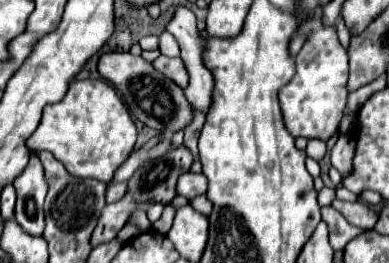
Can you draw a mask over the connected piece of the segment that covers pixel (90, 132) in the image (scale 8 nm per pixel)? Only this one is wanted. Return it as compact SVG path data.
M73 80L65 98L43 110L41 124L29 136L27 146L33 152L51 152L69 174L77 178L95 178L109 184L117 168L129 158L137 140L137 128L121 98L105 80Z

